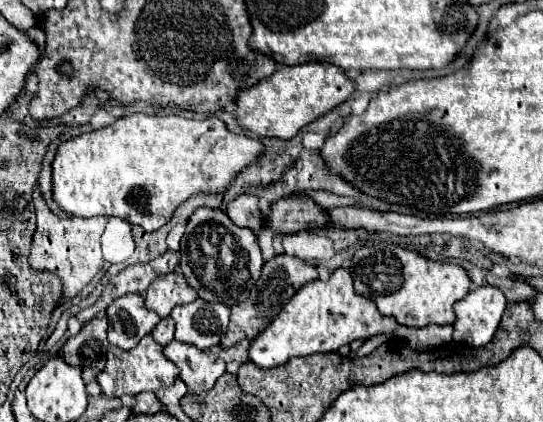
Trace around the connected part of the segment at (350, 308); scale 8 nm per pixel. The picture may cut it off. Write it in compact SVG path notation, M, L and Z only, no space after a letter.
M335 269L327 283L311 281L303 285L293 299L283 307L277 319L253 339L249 357L259 367L279 367L291 357L305 357L313 353L335 353L339 347L355 339L369 339L377 333L391 333L395 319L385 317L375 307L375 301L359 295L347 269Z

